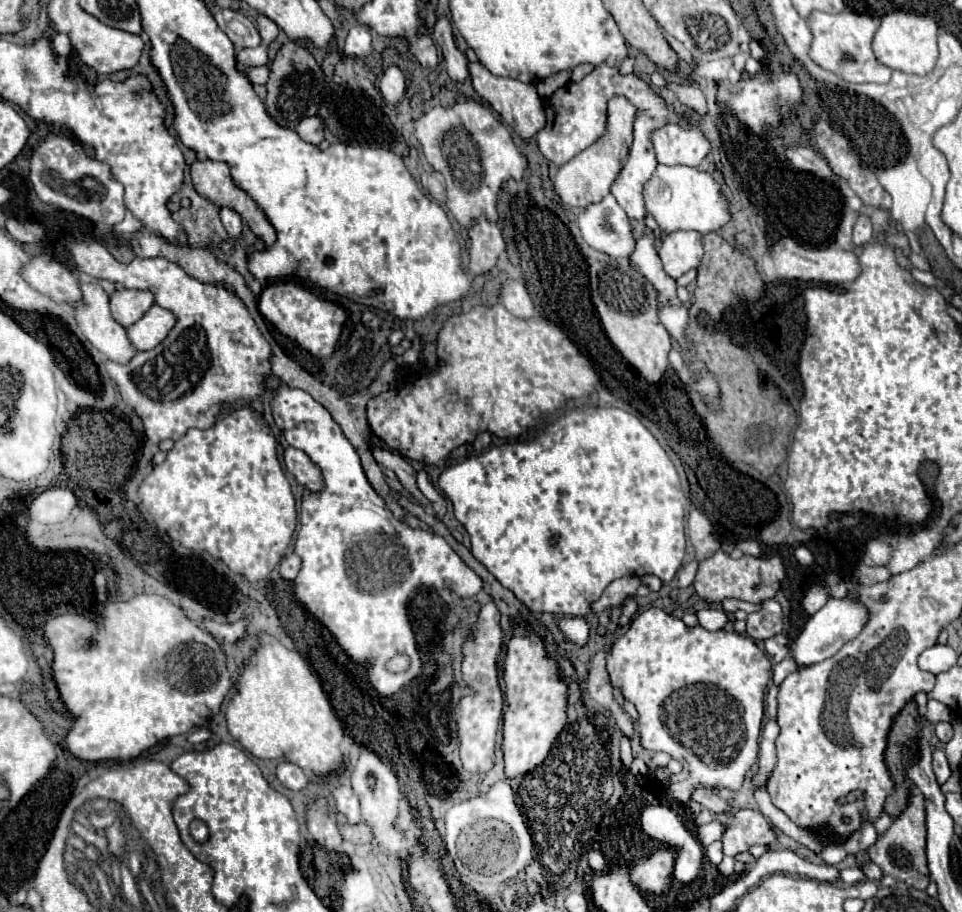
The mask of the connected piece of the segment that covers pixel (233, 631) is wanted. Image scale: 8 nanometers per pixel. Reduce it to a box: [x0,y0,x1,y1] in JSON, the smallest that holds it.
[200,619,248,643]

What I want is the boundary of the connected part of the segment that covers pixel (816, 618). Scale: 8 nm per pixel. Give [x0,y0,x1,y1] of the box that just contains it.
[790,599,868,667]

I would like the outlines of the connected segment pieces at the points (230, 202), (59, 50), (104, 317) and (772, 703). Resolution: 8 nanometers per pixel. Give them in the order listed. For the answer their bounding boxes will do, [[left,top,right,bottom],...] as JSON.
[[190,159,276,245],[52,35,72,57],[74,283,136,363],[766,685,778,719]]

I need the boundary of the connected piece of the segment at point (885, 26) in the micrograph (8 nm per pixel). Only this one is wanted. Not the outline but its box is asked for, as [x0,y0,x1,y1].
[872,11,938,75]

